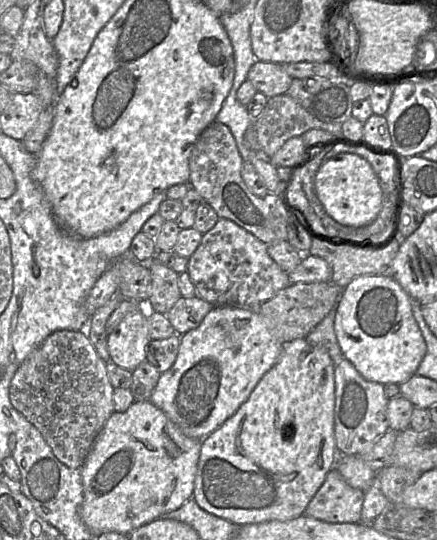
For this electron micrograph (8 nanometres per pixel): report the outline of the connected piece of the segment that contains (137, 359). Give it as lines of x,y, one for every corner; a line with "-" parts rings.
137,311
125,317
107,336
107,350
110,359
116,365
134,371
146,360
147,345
151,341
145,315

